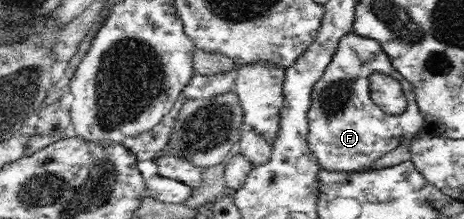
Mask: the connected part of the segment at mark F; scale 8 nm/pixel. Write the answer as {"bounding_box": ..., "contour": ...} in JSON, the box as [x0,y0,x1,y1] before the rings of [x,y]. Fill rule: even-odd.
{"bounding_box":[307,31,424,172],"contour":[[[353,31],[339,39],[336,53],[334,53],[332,61],[326,67],[322,77],[314,84],[311,96],[311,106],[307,113],[309,125],[307,141],[309,149],[317,158],[321,169],[336,172],[356,172],[368,169],[376,160],[395,150],[406,139],[413,138],[423,128],[424,118],[420,113],[412,84],[394,69],[390,57],[378,41],[358,35]],[[374,73],[391,75],[401,83],[408,102],[404,113],[400,115],[387,114],[379,106],[372,105],[370,75],[374,75]]]}

